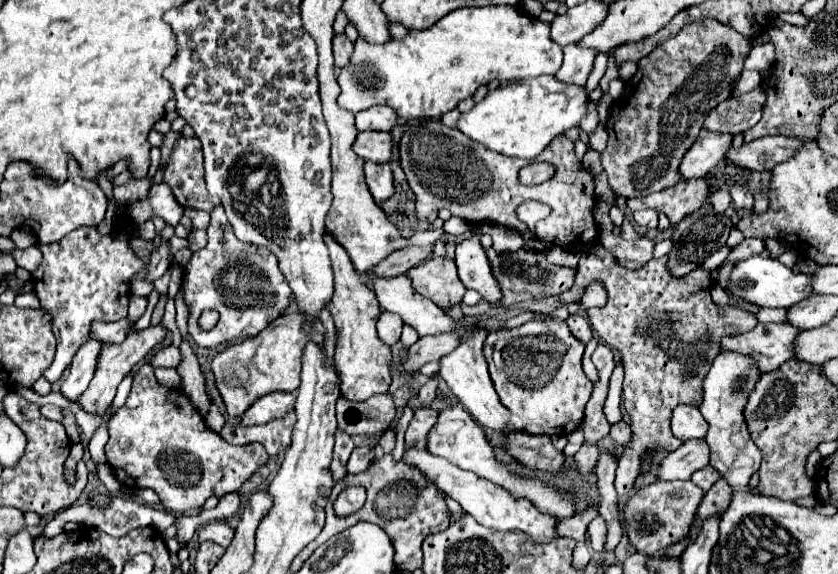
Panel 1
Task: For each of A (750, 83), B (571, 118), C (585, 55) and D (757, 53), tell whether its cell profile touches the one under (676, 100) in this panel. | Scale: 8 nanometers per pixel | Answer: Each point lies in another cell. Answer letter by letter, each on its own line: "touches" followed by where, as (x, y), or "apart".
A: touches (736, 81)
B: apart
C: apart
D: touches (745, 58)

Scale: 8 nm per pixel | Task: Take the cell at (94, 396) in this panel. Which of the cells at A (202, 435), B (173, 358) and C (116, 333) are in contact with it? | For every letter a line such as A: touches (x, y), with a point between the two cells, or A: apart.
A: touches (140, 364)
B: touches (153, 351)
C: touches (120, 341)

